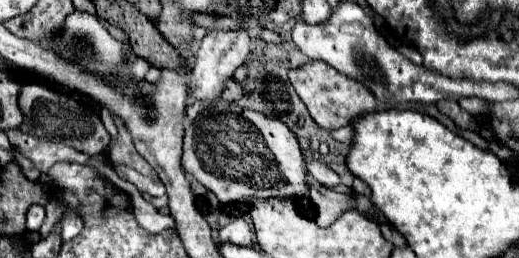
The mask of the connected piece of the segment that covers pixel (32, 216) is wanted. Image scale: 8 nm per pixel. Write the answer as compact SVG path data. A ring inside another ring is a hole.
M33 205L27 211L27 229L29 231L39 231L39 227L45 221L45 209L41 205Z

